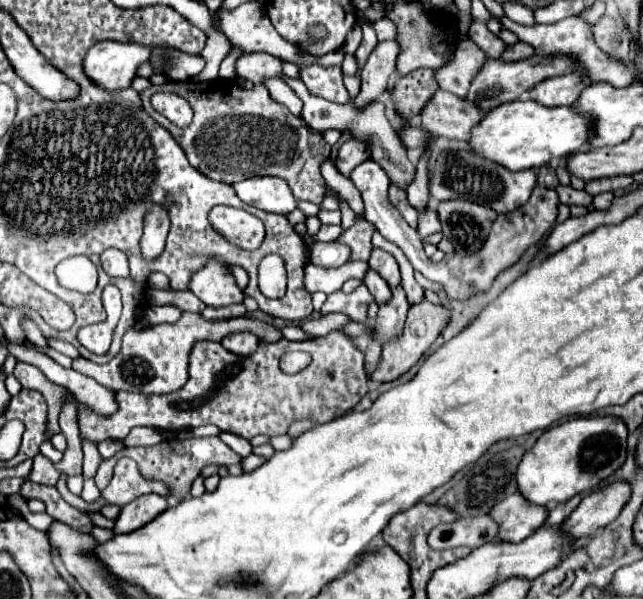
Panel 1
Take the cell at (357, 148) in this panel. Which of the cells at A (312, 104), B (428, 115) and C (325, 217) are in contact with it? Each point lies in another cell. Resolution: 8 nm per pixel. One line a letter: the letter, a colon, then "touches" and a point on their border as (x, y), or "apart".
A: touches (366, 145)
B: apart
C: apart

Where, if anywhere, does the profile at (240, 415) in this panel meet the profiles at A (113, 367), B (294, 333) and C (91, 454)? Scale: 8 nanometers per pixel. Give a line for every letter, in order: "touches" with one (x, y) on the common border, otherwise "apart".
A: touches (178, 388)
B: touches (298, 340)
C: touches (90, 441)

